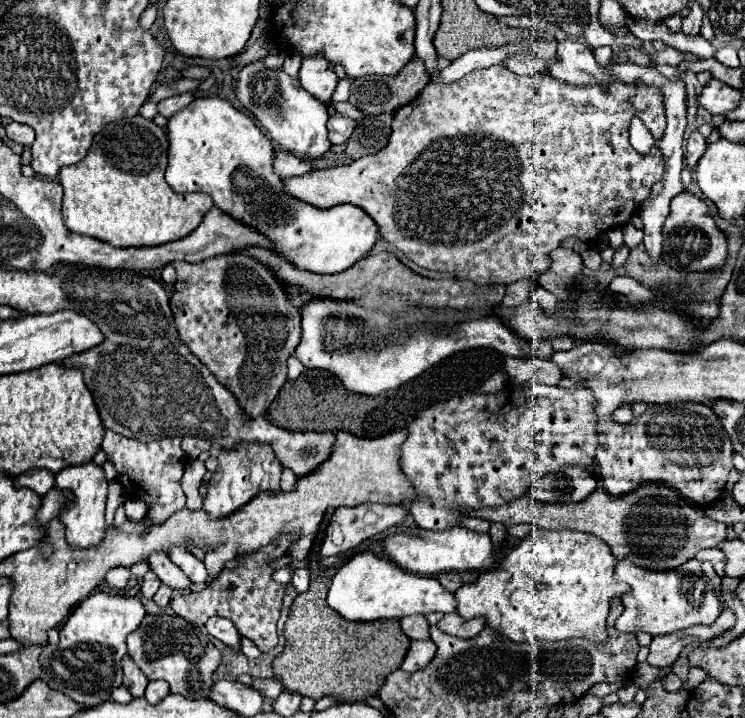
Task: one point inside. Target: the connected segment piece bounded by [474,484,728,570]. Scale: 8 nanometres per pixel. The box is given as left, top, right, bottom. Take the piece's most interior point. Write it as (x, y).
(651, 525)

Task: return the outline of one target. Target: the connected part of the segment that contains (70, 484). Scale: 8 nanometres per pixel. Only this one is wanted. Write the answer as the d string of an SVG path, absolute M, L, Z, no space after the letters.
M94 460L84 462L80 466L68 466L62 472L56 474L56 488L72 490L74 494L74 506L68 512L62 512L62 522L66 526L66 540L76 548L94 546L104 538L104 506L106 506L106 488L108 480L104 474L104 468L98 466Z

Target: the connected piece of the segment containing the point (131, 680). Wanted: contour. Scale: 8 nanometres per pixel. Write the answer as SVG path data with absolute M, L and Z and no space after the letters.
M126 656L124 664L122 664L122 668L124 668L124 682L122 684L128 688L128 692L132 696L144 696L144 690L148 686L148 678L140 672L140 668L136 664L128 664L128 662L130 662L130 658Z

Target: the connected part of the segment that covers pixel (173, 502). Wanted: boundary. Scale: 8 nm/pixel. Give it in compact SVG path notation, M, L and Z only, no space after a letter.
M106 430L102 448L116 464L118 480L124 486L126 496L142 498L148 504L148 518L152 518L154 522L162 522L166 520L166 516L172 516L176 510L182 510L186 506L186 496L180 488L180 478L184 474L186 462L186 456L180 448L180 436L146 444Z

